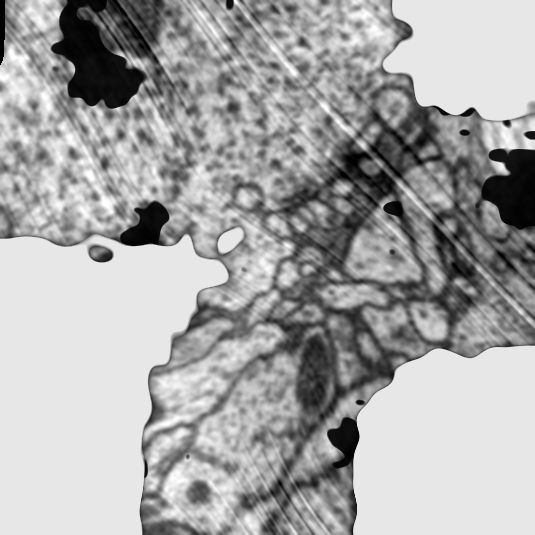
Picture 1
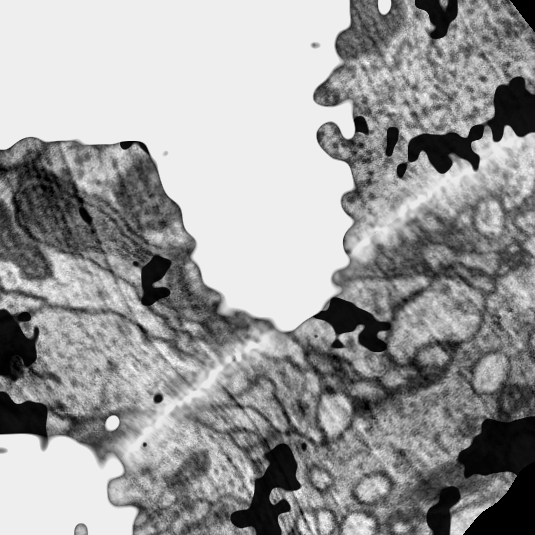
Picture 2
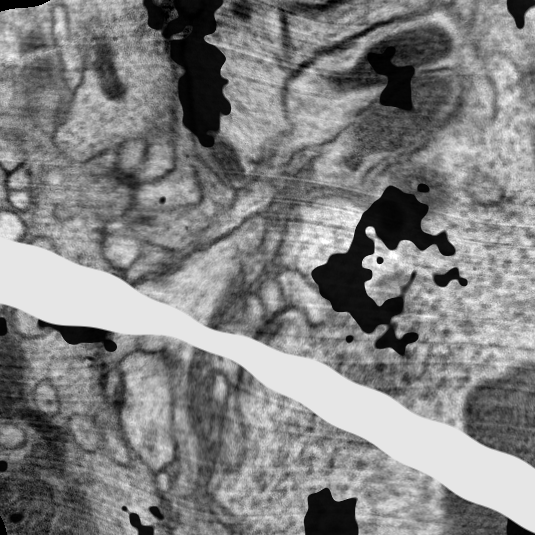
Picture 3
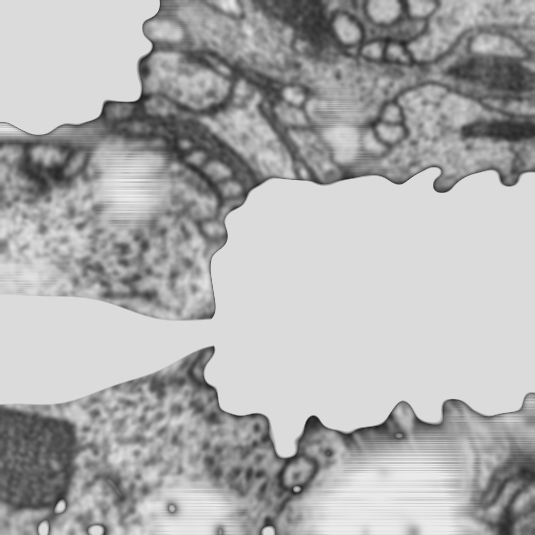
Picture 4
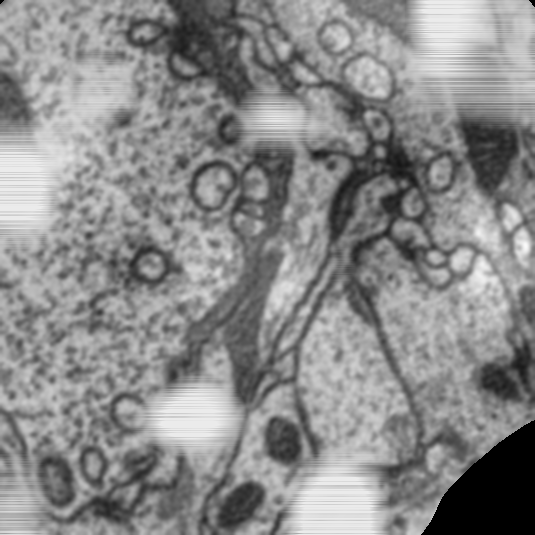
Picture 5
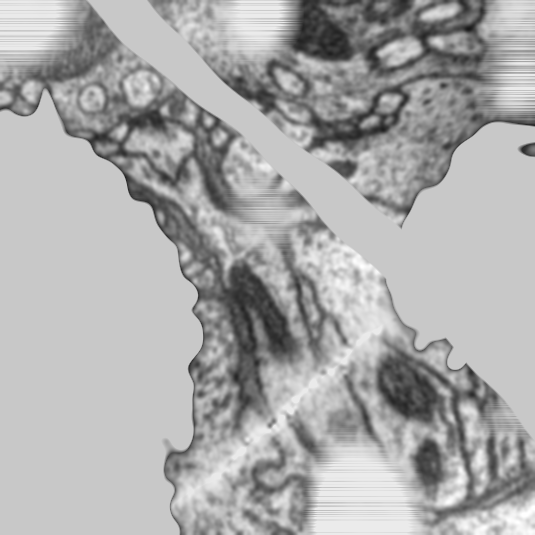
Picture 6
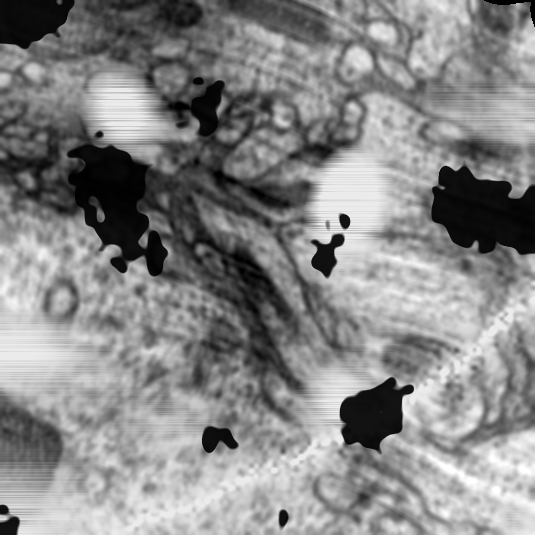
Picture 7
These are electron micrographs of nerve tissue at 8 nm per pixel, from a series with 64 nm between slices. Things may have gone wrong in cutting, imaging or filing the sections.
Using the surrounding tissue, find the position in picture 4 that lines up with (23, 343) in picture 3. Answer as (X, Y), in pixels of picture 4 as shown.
(291, 25)

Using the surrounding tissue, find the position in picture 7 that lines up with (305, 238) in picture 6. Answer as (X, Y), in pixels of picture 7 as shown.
(307, 235)

